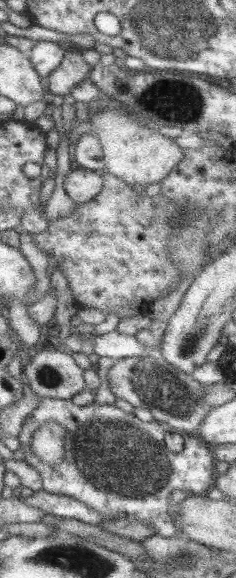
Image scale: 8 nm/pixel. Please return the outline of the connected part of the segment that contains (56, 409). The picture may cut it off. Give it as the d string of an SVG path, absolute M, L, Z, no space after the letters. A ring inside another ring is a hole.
M42 397L41 408L33 411L23 425L23 430L18 437L20 449L25 454L24 460L33 466L43 478L44 490L61 496L65 494L89 505L91 510L107 517L107 519L124 519L130 522L154 522L154 528L161 536L180 535L174 517L169 514L171 508L171 497L173 490L181 490L188 494L204 495L214 487L217 471L215 463L217 456L212 447L203 438L196 435L183 435L184 448L181 452L171 452L165 446L165 434L178 431L170 424L155 419L153 422L143 422L135 413L128 414L115 405L101 405L93 403L87 406L75 404L73 399L59 399ZM52 420L67 428L67 439L65 439L65 458L59 465L43 463L41 458L33 453L33 438L37 429L44 422Z

